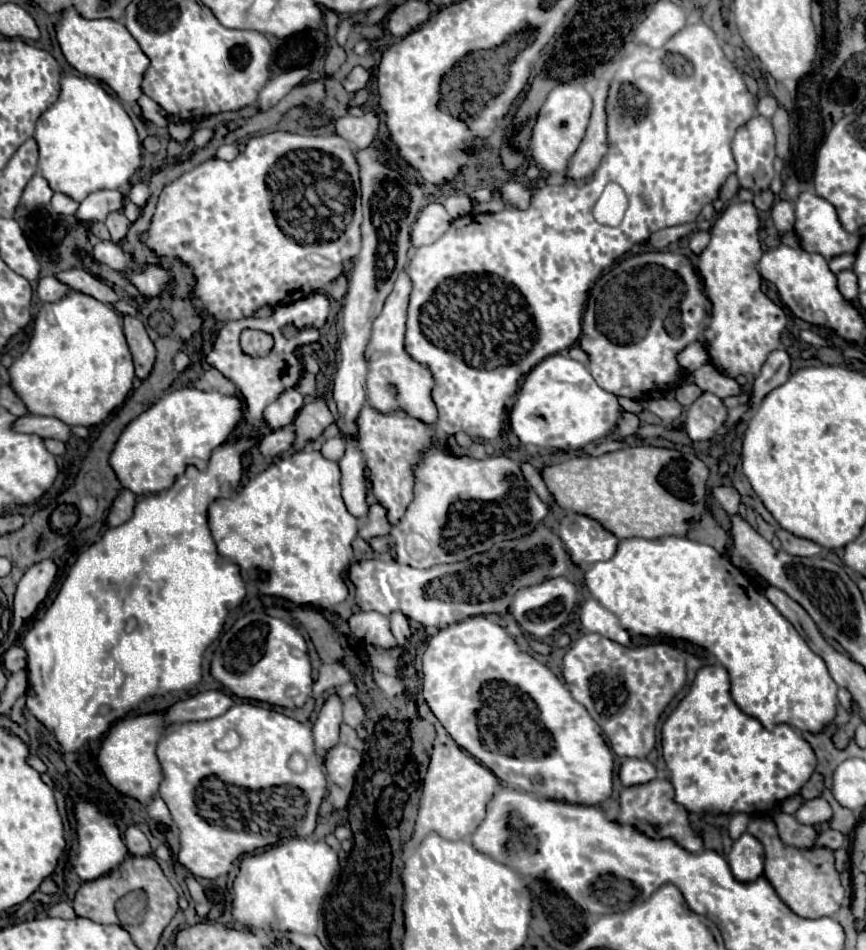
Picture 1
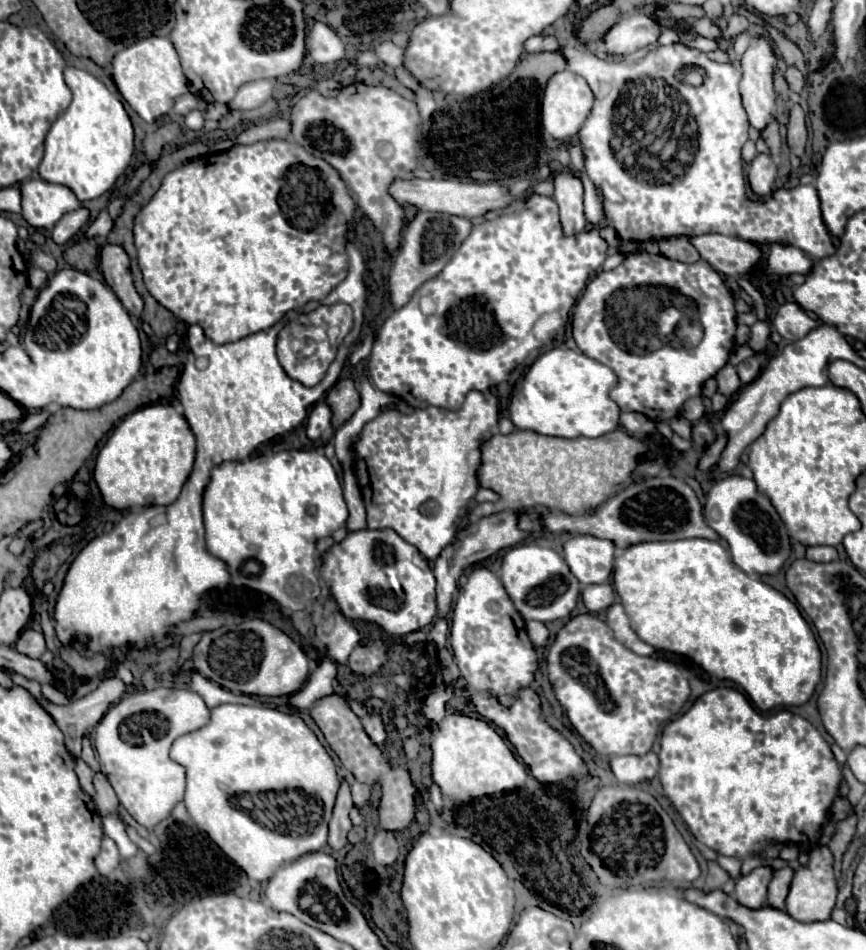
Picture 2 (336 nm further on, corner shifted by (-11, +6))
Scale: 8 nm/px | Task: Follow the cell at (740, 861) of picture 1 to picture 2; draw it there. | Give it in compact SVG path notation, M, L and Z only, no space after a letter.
M759 866L743 874L735 886L735 900L747 908L761 908L767 902L767 884L773 878L771 866Z

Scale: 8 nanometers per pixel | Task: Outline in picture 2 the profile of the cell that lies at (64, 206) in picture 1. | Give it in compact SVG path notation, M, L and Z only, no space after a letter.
M27 180L21 184L23 218L37 228L51 230L57 220L81 206L81 202L67 190L67 186L39 180Z

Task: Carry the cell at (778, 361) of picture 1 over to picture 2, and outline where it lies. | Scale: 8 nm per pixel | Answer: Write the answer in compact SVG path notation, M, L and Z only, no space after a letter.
M719 434L717 440L713 444L709 444L707 450L701 454L699 468L701 470L709 470L719 460L719 454L725 450L725 446L727 446L727 434Z

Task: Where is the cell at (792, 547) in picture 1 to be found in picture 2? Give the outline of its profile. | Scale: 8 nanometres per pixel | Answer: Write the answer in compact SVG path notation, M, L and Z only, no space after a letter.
M809 546L805 556L813 562L831 562L837 558L837 550L833 546Z

